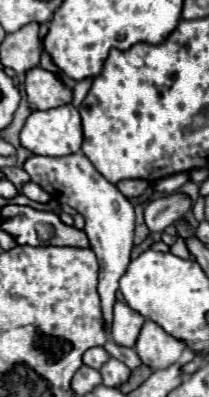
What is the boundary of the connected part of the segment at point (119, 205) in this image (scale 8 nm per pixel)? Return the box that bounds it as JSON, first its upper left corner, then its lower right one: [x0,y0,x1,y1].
[23,152,135,326]

